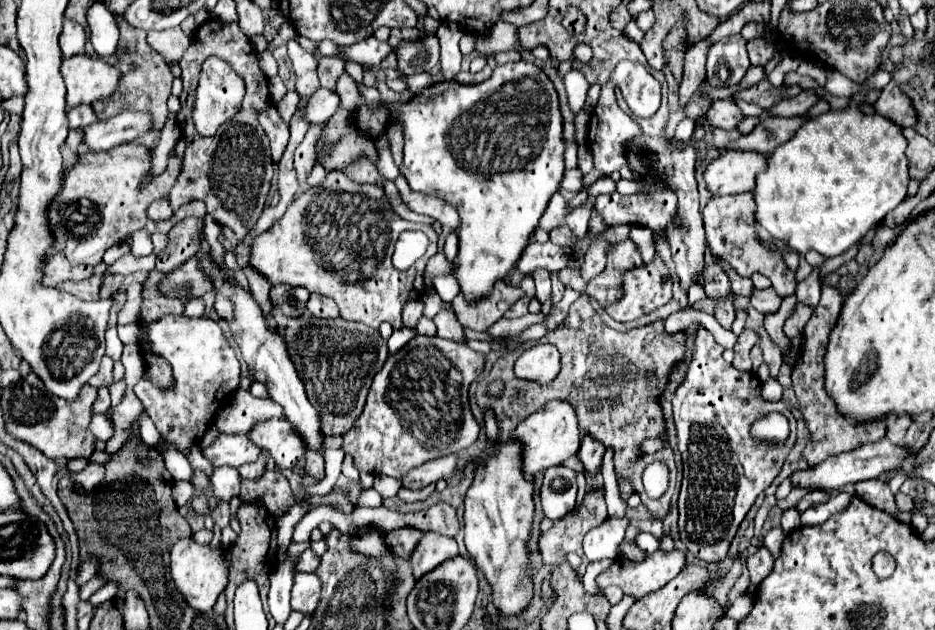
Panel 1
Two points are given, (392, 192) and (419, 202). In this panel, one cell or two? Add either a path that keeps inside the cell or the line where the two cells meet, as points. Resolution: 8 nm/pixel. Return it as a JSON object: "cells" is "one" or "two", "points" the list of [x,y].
{"cells":"two","points":[[395,181],[396,188],[398,188],[401,194],[402,202],[405,202],[405,205],[411,211],[432,217],[435,221]]}

